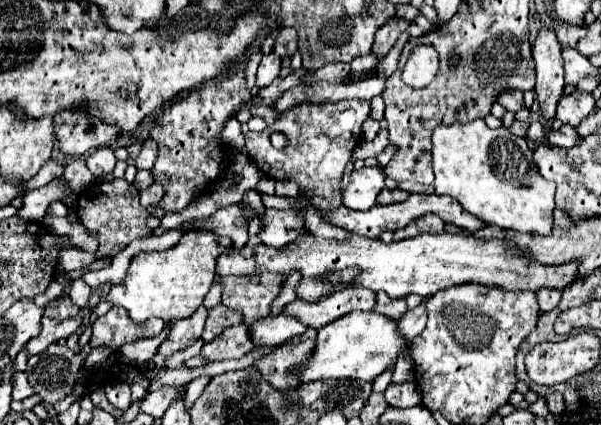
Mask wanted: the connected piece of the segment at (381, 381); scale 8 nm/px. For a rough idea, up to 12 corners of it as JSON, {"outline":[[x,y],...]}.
{"outline":[[395,365],[373,381],[375,392],[384,393],[391,382]]}

